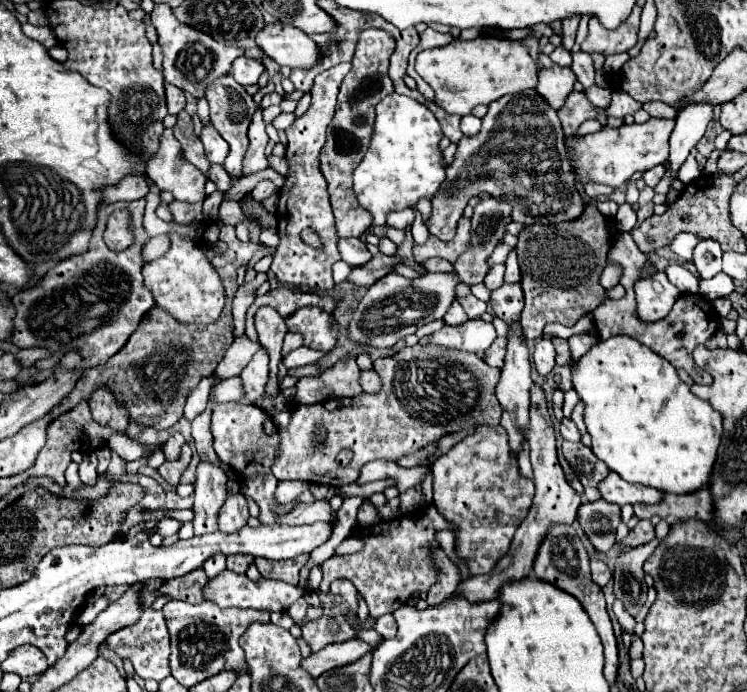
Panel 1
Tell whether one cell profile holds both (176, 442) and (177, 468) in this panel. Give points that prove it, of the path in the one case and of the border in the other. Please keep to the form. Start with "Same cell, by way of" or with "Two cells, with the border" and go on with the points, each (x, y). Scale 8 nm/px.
Two cells, with the border (166, 461), (177, 461), (181, 457), (181, 448), (183, 447), (183, 444), (186, 443)

